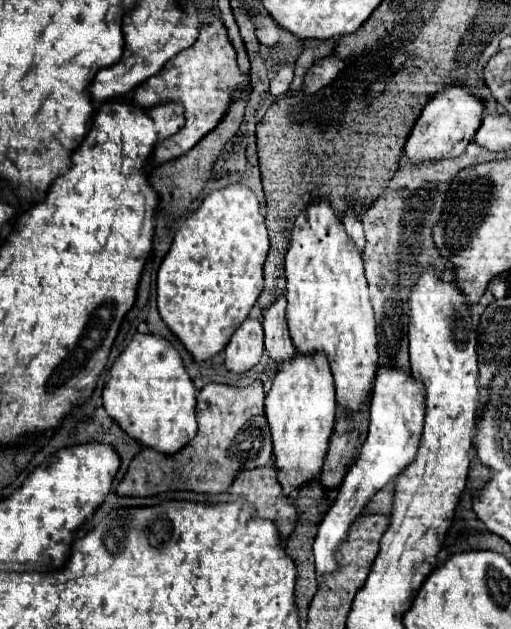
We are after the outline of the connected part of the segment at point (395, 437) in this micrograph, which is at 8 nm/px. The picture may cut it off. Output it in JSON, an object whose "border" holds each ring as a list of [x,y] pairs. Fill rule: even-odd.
{"border":[[[397,366],[379,368],[373,396],[371,396],[371,420],[369,420],[369,434],[367,434],[365,446],[357,462],[347,472],[333,506],[325,514],[323,522],[319,524],[319,532],[313,544],[315,566],[319,574],[333,572],[337,568],[335,548],[345,540],[349,526],[361,514],[369,498],[373,498],[373,494],[379,488],[391,482],[415,458],[421,432],[423,432],[423,414],[425,414],[425,406],[423,406],[421,382],[417,382],[413,374],[397,370]]]}

